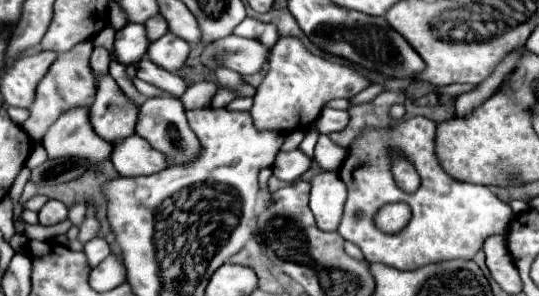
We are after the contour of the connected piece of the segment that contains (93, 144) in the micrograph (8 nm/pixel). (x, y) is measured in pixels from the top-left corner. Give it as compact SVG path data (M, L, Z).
M75 106L67 114L59 116L57 122L43 136L43 146L49 158L59 156L83 156L91 158L91 164L101 164L109 160L113 144L99 138L91 130L91 118L87 118L91 106Z

